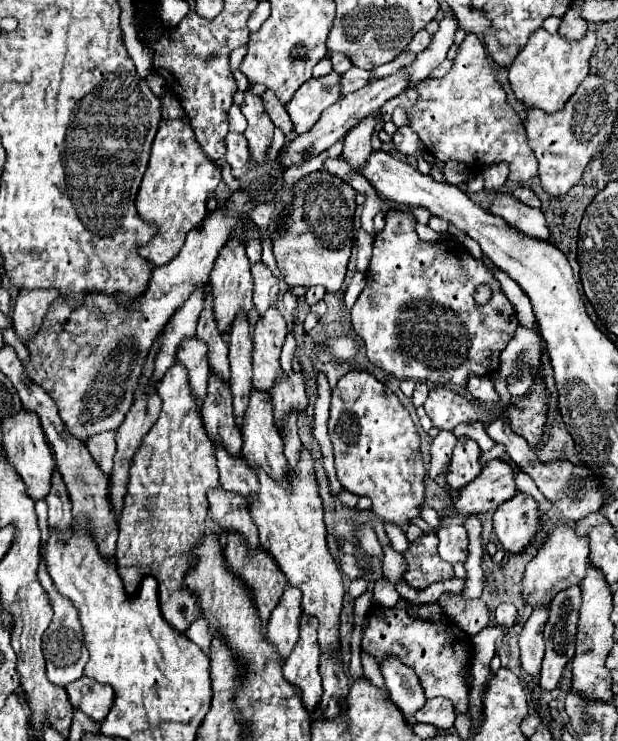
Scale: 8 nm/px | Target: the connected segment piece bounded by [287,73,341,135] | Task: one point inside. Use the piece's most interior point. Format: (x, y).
(305, 108)

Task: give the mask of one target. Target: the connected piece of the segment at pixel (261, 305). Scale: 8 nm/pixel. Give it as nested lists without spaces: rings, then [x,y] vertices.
[[[261,261],[251,267],[251,273],[253,273],[253,285],[255,285],[253,287],[253,303],[261,317],[265,313],[265,309],[269,309],[271,305],[277,305],[279,283]]]

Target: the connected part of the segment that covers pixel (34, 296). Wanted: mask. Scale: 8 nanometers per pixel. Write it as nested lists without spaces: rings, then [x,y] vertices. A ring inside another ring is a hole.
[[[33,289],[33,291],[21,291],[15,299],[15,311],[13,311],[13,321],[15,321],[15,333],[21,341],[31,339],[43,321],[43,315],[47,313],[47,307],[51,305],[53,299],[57,299],[59,291],[57,289]]]

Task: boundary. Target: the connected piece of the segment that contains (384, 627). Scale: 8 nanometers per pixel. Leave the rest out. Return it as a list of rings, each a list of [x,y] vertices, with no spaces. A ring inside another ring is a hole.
[[[399,599],[393,607],[371,607],[373,613],[369,613],[369,623],[363,633],[363,651],[371,653],[379,665],[389,657],[401,659],[405,665],[415,669],[427,699],[441,695],[451,699],[457,715],[469,713],[469,685],[465,681],[465,669],[471,663],[471,637],[449,619],[427,621],[413,617],[407,613],[407,605],[409,603],[405,599]]]

